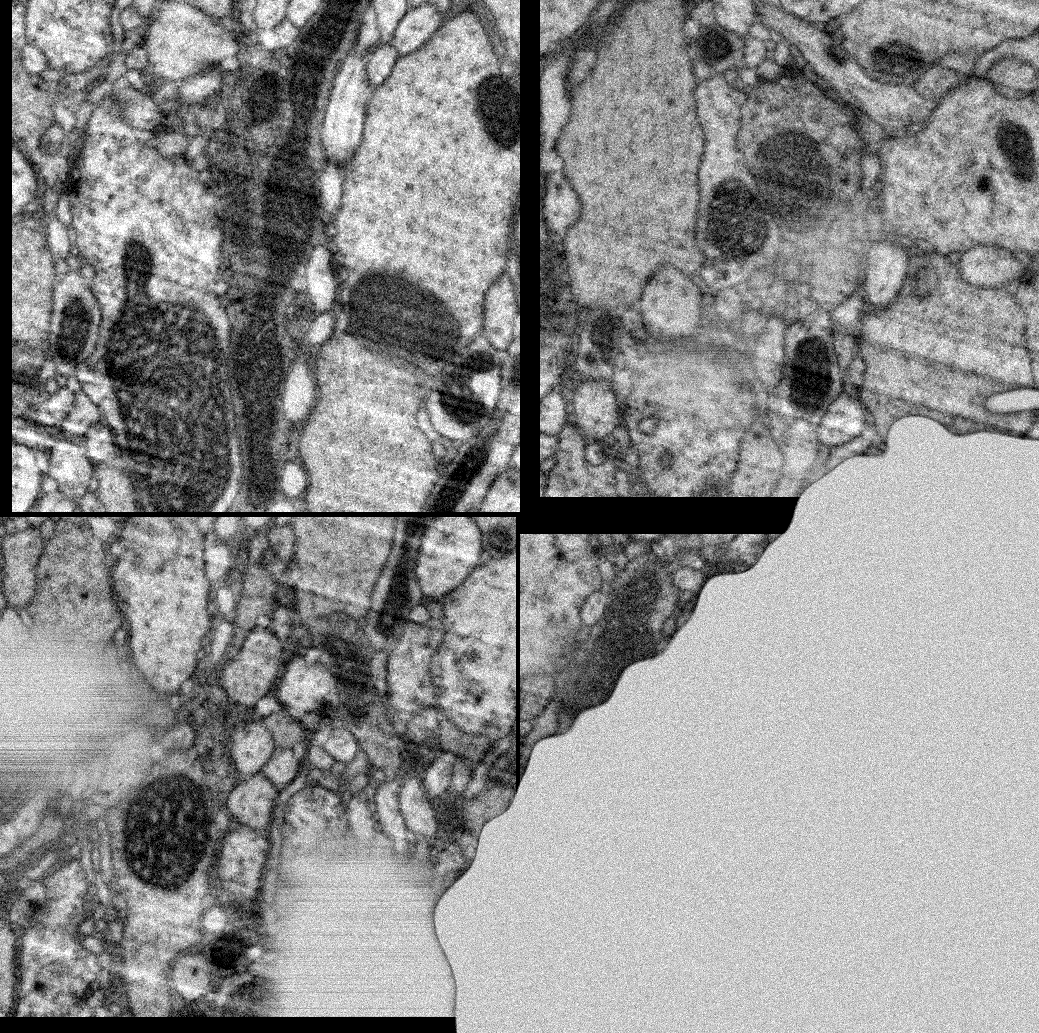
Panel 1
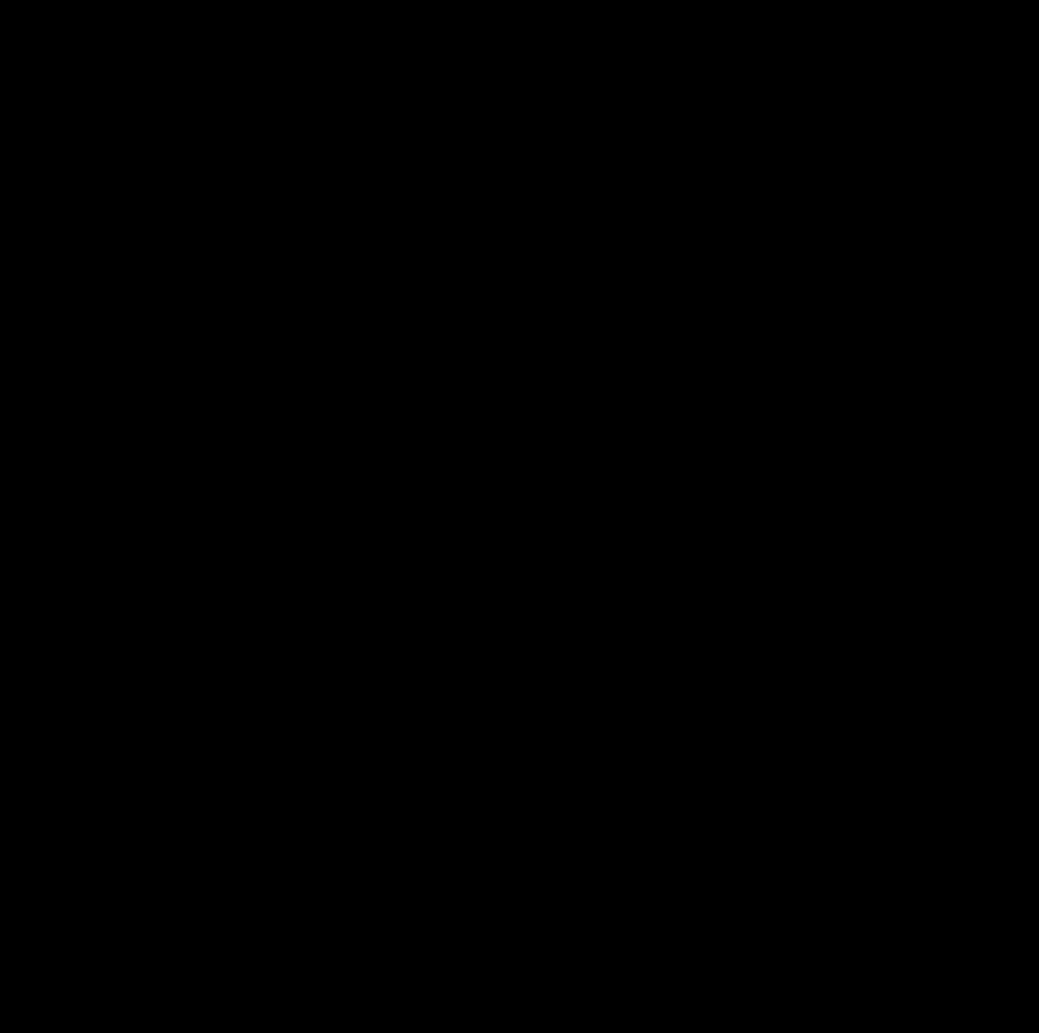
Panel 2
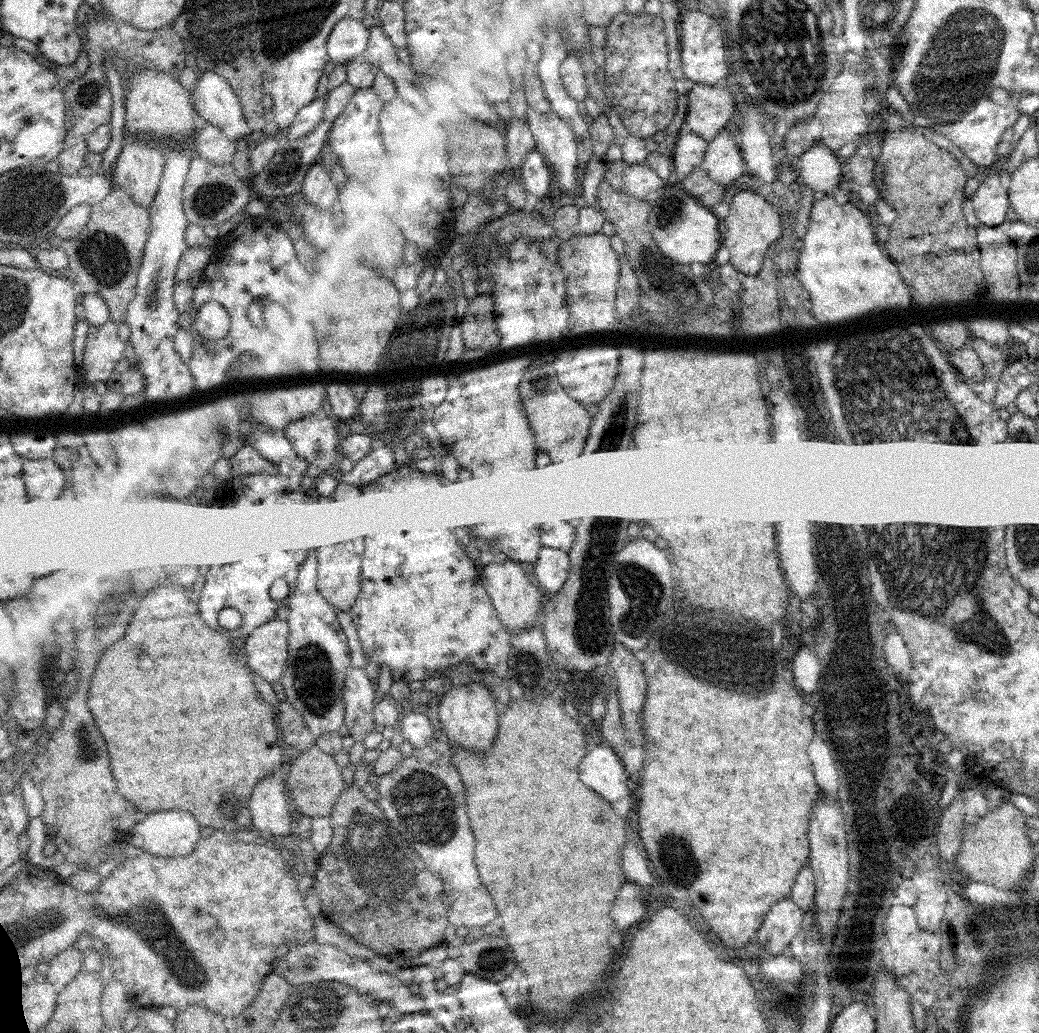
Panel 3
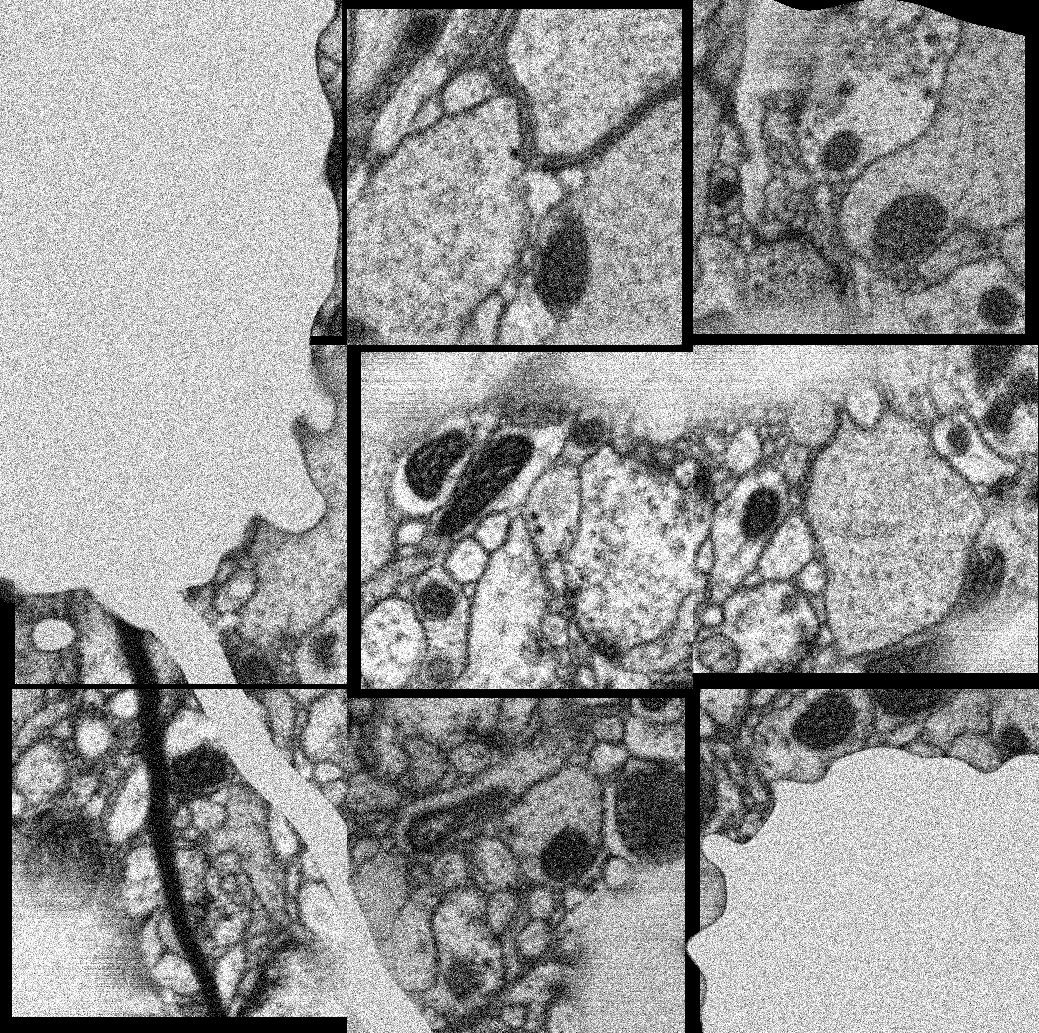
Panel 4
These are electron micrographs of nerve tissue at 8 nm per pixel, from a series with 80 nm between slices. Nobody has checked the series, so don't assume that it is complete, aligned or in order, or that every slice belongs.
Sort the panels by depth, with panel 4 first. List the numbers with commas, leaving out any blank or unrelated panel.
4, 3, 1

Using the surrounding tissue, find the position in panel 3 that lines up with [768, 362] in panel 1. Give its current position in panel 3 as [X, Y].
[356, 680]

